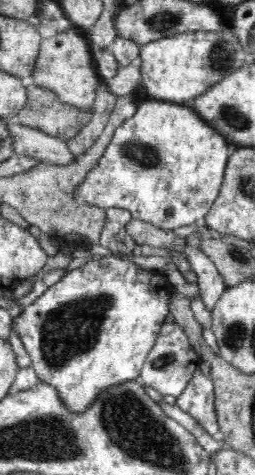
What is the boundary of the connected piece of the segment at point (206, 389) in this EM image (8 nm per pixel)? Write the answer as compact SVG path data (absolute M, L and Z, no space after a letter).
M199 367L196 368L188 387L176 398L176 404L180 410L191 414L211 437L217 441L222 438L216 414L214 385L210 376L205 376Z

